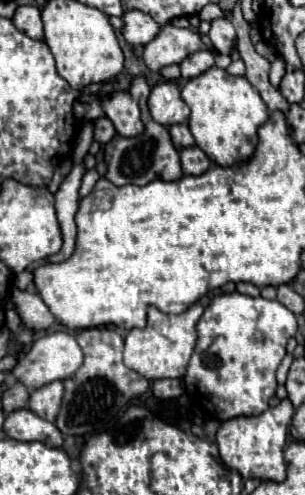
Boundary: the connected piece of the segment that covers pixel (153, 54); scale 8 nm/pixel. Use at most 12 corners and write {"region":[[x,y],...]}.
{"region":[[160,27],[144,45],[152,71],[206,49],[194,29]]}

